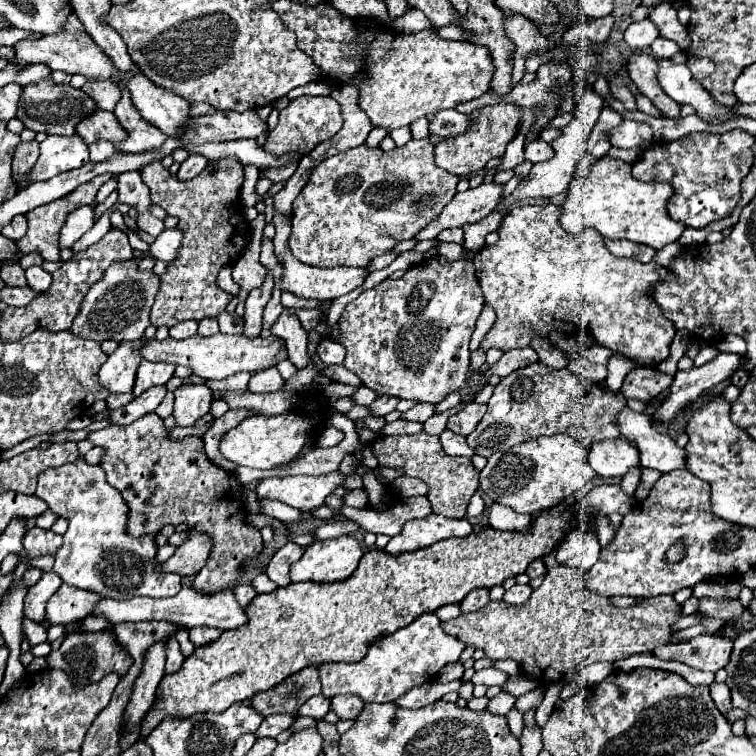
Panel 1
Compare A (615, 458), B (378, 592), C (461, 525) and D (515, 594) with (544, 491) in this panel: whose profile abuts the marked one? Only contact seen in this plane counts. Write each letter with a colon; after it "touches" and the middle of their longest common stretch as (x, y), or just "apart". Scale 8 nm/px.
A: touches (590, 463)
B: touches (548, 509)
C: apart
D: apart

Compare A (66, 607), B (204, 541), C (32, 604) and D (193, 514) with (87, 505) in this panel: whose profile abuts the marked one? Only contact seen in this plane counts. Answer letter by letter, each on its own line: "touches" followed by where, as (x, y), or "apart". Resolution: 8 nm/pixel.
A: touches (82, 588)
B: touches (170, 571)
C: touches (58, 575)
D: touches (126, 504)

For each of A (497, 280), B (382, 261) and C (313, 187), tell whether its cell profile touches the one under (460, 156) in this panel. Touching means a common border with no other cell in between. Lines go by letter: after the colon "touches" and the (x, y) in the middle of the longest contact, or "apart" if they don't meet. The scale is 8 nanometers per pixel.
A: apart
B: apart
C: touches (443, 168)

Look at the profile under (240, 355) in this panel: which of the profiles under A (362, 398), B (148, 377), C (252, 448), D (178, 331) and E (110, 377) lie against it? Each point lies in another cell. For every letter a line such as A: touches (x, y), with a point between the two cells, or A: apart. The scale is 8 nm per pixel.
A: apart
B: touches (159, 361)
C: apart
D: touches (182, 338)
E: touches (137, 350)

